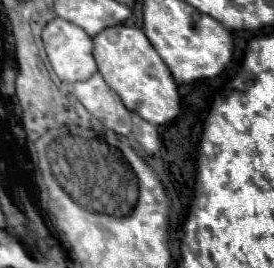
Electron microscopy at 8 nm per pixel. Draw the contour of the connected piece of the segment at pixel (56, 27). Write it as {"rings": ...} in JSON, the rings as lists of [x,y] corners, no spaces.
{"rings":[[[55,17],[43,29],[43,43],[45,43],[49,63],[61,81],[69,81],[69,83],[85,81],[97,71],[97,65],[95,65],[95,59],[91,53],[91,49],[93,49],[91,37],[85,31],[81,31],[81,27],[77,27],[75,23],[69,23],[61,17]]]}

